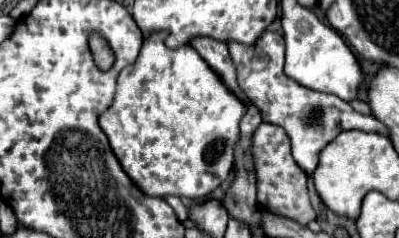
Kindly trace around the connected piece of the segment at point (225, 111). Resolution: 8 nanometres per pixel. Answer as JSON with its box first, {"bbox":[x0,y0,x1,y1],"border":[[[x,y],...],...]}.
{"bbox":[100,32,246,198],"border":[[[150,32],[150,40],[144,40],[136,66],[132,64],[120,72],[114,102],[100,114],[100,124],[122,168],[144,194],[158,198],[170,194],[204,198],[226,180],[234,164],[234,144],[238,144],[238,124],[246,114],[246,102],[222,88],[222,80],[206,68],[206,62],[194,48],[166,48],[162,36],[166,32]]]}

